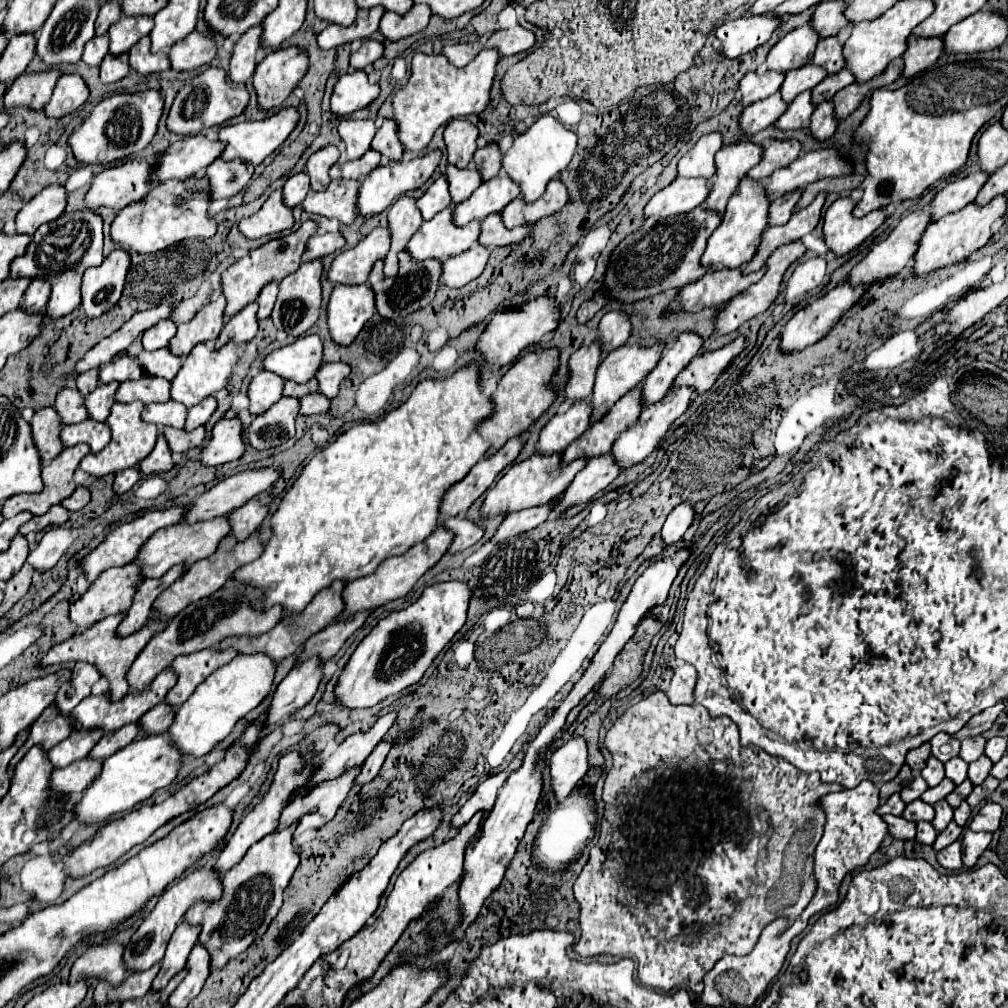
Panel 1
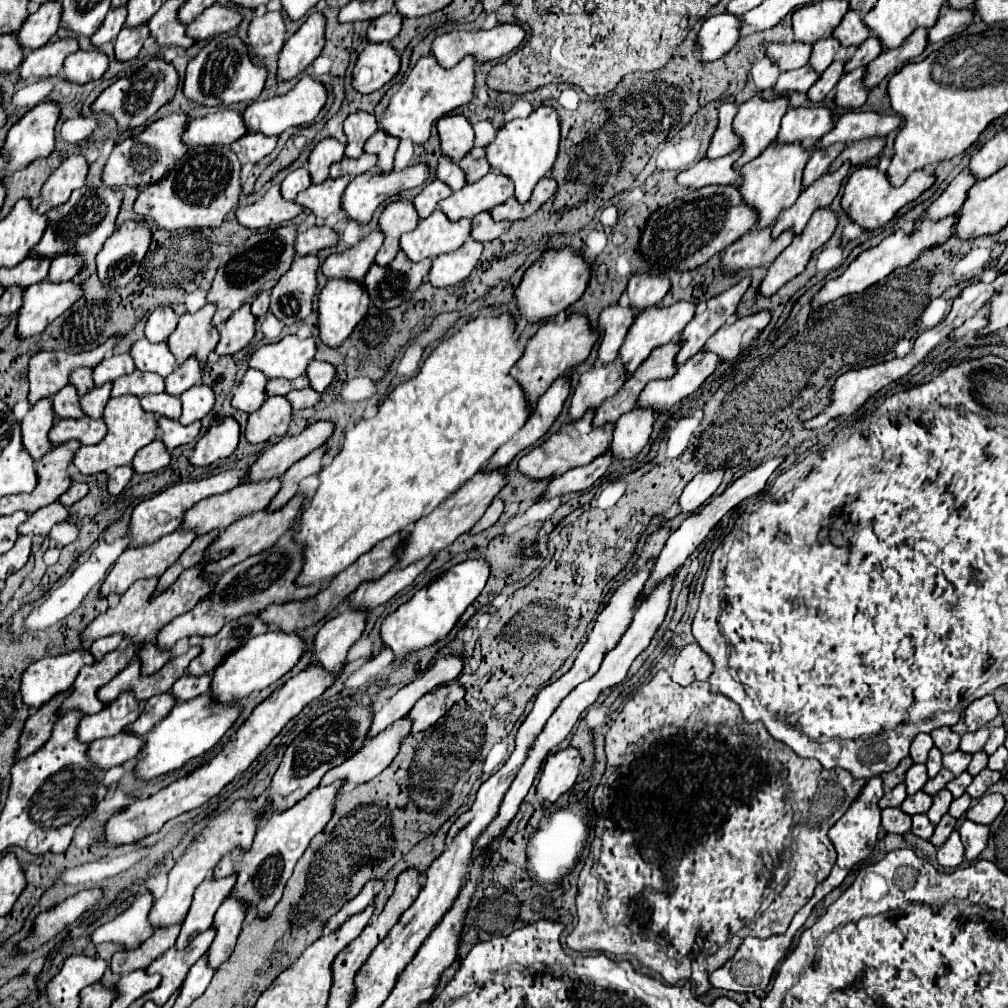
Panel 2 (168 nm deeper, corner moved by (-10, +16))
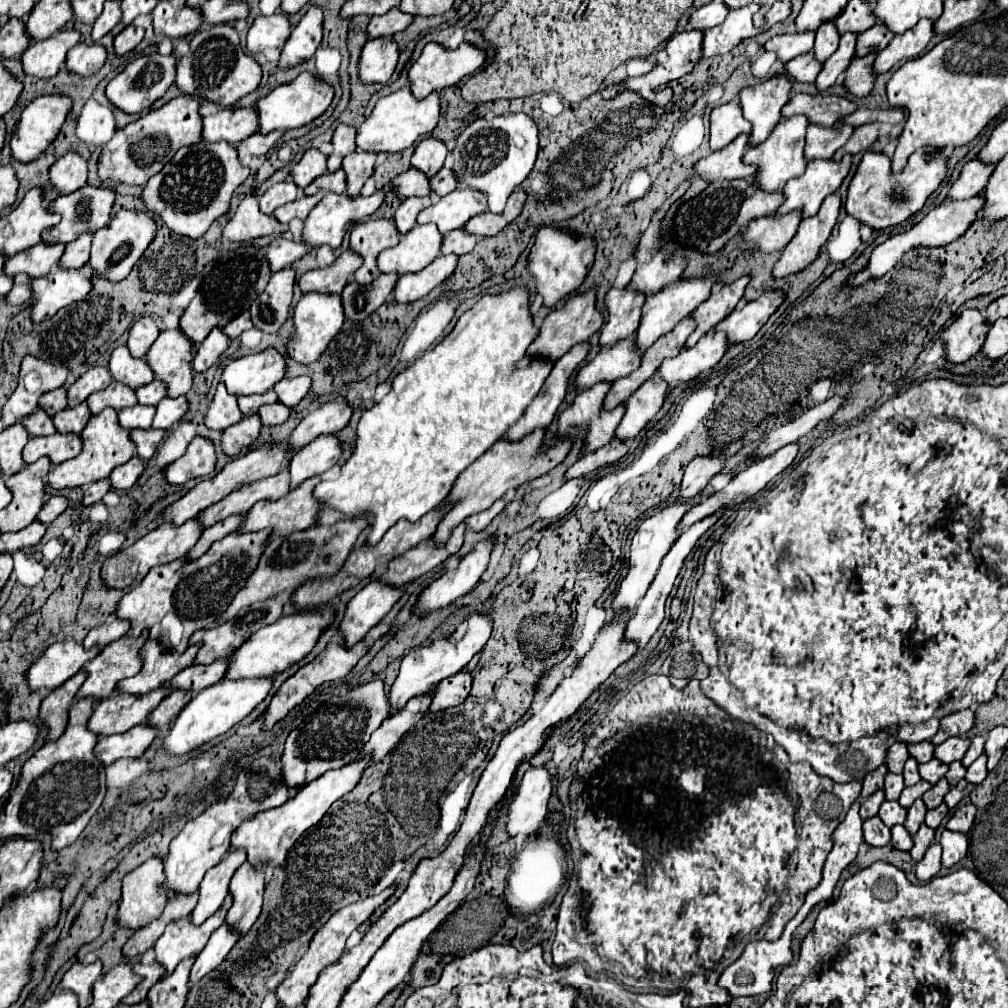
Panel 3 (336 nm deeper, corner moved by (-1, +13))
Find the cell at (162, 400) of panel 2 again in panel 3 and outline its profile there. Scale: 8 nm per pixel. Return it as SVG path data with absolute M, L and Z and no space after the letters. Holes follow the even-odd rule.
M133 405L119 411L119 423L129 429L135 429L135 427L149 429L153 423L153 417L155 417L153 405Z

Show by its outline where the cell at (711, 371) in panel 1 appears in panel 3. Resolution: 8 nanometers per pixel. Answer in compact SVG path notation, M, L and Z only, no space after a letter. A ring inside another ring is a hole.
M765 291L759 299L743 303L735 307L731 315L727 315L715 331L727 333L729 345L737 345L743 341L749 341L757 331L765 325L765 321L777 311L777 307L783 303L783 291Z

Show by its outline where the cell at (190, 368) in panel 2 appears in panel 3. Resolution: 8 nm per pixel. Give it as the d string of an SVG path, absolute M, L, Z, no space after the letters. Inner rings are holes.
M153 379L151 383L137 389L137 399L143 405L157 405L167 395L167 385L161 379Z

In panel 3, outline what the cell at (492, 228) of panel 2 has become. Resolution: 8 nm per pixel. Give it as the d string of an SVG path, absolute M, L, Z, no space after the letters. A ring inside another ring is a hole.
M455 229L445 235L443 239L443 255L455 253L455 255L465 255L473 251L473 247L479 243L479 235L471 235L465 229Z

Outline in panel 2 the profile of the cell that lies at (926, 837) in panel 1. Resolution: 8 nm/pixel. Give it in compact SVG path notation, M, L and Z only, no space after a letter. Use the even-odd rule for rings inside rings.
M918 814L918 816L912 816L912 828L910 830L914 836L918 836L922 840L930 840L934 826L930 824L930 820L924 814Z

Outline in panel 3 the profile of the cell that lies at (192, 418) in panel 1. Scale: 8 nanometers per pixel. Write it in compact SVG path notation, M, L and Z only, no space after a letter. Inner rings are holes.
M165 397L161 403L157 403L157 413L153 419L153 429L171 429L175 423L179 423L189 409L187 397Z

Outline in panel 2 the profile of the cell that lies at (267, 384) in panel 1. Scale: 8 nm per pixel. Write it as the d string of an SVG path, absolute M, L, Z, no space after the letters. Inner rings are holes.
M248 370L232 396L232 408L248 414L258 410L266 400L266 392L264 392L266 384L268 384L268 378L262 372Z

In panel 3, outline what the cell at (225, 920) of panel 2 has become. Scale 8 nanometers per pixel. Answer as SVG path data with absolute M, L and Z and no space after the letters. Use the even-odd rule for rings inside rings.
M243 863L229 885L233 905L227 911L225 923L235 929L239 935L245 935L255 919L261 913L263 905L263 889L265 889L265 867L255 869L249 863Z

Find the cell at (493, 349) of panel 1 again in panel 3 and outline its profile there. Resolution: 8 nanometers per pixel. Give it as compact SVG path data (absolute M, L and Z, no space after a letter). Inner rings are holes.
M541 227L535 245L527 259L527 269L537 283L537 295L543 297L545 307L555 307L567 295L579 289L595 259L595 243L589 237L577 237L553 227Z

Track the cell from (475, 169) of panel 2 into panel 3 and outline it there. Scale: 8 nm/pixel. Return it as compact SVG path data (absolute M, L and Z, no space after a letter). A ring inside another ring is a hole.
M443 167L435 177L431 177L431 185L435 187L435 193L443 197L443 195L455 191L457 185L459 185L459 181L457 181L457 177L455 177L455 173L453 173L451 167Z

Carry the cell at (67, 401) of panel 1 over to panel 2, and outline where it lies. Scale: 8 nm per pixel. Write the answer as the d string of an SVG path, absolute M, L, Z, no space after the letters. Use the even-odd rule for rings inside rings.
M64 386L54 398L52 398L52 410L56 414L56 418L82 418L82 410L80 410L80 398L76 394L74 386Z

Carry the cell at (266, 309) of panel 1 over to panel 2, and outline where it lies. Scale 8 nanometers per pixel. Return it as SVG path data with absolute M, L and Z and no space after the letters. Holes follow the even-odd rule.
M262 292L250 306L250 312L256 316L256 318L262 318L266 312L268 312L268 304L270 304L270 296L268 292Z

